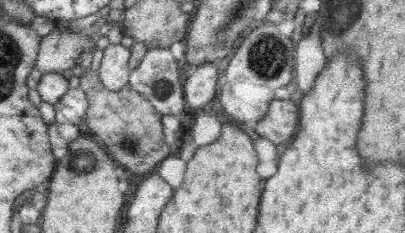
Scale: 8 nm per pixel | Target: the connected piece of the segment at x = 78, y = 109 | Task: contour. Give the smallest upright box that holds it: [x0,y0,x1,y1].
[54,87,89,126]

